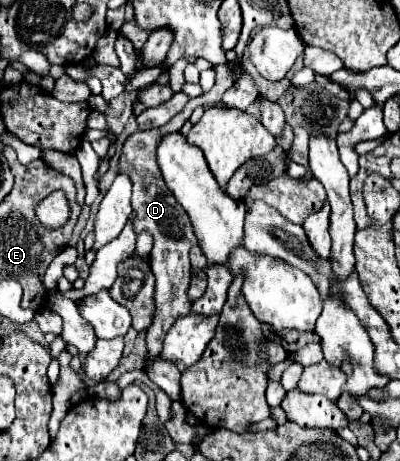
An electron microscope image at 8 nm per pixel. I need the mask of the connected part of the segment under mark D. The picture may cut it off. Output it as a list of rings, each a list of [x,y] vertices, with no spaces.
[[[227,65],[215,67],[216,82],[213,88],[203,95],[191,98],[187,107],[175,115],[169,123],[165,123],[161,129],[151,129],[151,131],[137,131],[129,135],[121,147],[121,159],[119,159],[119,173],[127,173],[133,181],[133,229],[135,233],[147,231],[153,237],[153,251],[151,251],[151,271],[157,279],[155,287],[155,313],[153,313],[153,323],[147,329],[147,357],[155,357],[161,353],[163,339],[169,331],[169,327],[175,323],[177,317],[191,313],[191,299],[189,299],[189,285],[191,285],[191,263],[189,263],[189,249],[197,243],[189,215],[183,207],[179,207],[179,201],[173,197],[173,193],[167,189],[161,169],[155,161],[155,147],[159,143],[159,135],[167,135],[171,131],[179,131],[185,121],[191,117],[193,111],[202,105],[210,105],[221,100],[223,94],[234,84],[231,70]]]

